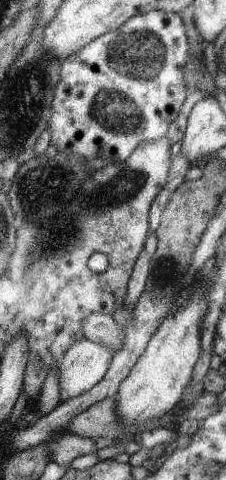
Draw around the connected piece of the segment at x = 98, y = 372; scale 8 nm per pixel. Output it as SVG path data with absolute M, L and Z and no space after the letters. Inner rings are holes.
M81 338L60 359L59 392L61 400L75 398L89 390L107 372L115 350Z

